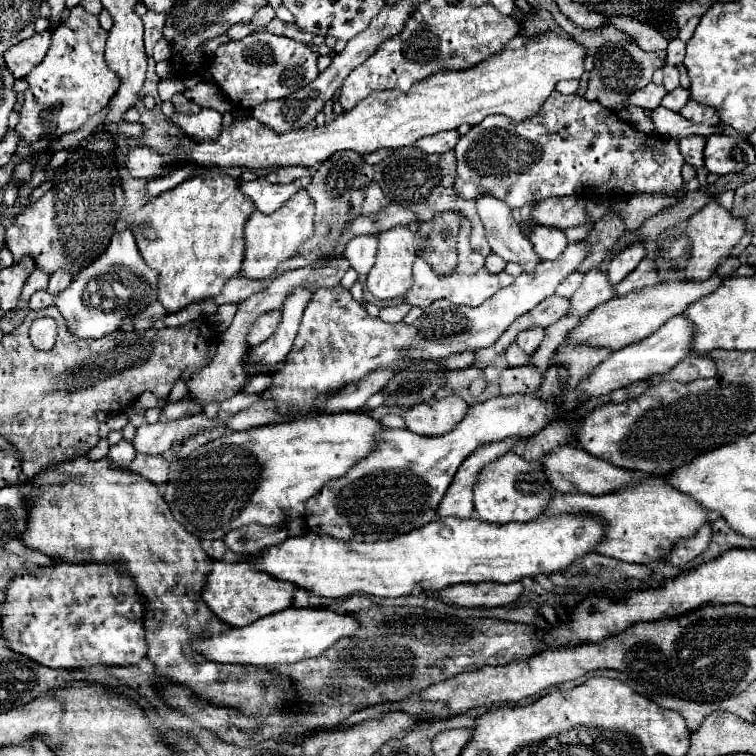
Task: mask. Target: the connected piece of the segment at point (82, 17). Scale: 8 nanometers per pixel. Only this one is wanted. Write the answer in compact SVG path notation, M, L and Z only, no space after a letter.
M76 5L70 15L52 31L52 43L44 57L44 61L26 77L30 83L30 89L24 93L24 105L20 109L20 123L18 123L18 135L26 141L38 141L40 137L56 137L70 131L76 131L82 127L86 119L90 119L94 113L104 109L114 93L120 87L120 77L108 69L104 61L104 45L106 45L108 33L100 27L98 17L92 13L86 13L80 5Z

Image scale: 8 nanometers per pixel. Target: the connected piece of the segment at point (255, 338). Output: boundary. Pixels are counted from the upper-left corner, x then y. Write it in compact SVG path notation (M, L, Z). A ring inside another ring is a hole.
M268 311L268 313L262 313L248 329L246 333L246 341L250 347L256 347L260 343L264 343L276 329L278 325L278 311Z

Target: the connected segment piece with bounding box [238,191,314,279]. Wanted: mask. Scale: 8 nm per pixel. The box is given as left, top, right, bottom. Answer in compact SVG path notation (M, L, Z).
M296 193L282 209L274 211L272 215L264 215L254 211L244 227L244 261L240 269L240 277L248 279L264 279L270 277L272 271L280 261L290 259L300 243L304 243L314 233L314 203L310 201L308 193Z

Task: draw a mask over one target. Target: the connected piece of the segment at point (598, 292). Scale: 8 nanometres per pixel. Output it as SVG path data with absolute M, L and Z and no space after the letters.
M590 269L588 273L584 273L584 283L580 285L580 289L572 295L570 315L584 317L594 307L602 305L604 301L608 301L612 297L616 297L616 293L608 281L606 271L604 269Z

